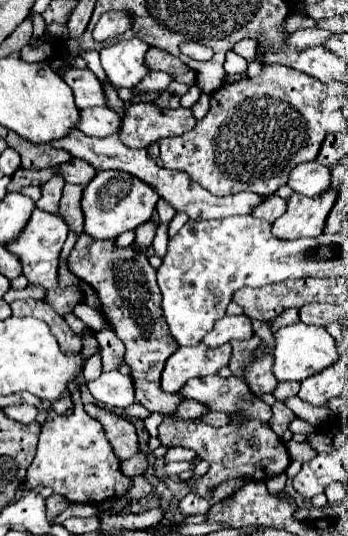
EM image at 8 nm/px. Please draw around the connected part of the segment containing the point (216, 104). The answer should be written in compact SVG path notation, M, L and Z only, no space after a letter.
M262 65L262 73L258 77L228 83L228 85L218 89L218 97L216 97L216 93L212 93L208 115L202 121L198 121L190 133L184 133L184 135L174 137L174 139L160 141L162 165L166 169L180 169L180 171L188 173L196 183L206 185L206 189L210 193L214 193L214 195L230 195L230 193L238 193L238 191L254 191L258 195L272 195L272 193L276 193L278 187L286 185L288 171L294 165L298 165L302 161L314 161L316 159L316 155L320 151L320 145L322 145L322 141L326 137L326 131L322 131L322 125L320 125L320 101L322 99L324 99L324 85L320 81L316 81L314 77L308 77L306 73L298 73L296 69L290 69L290 67L284 67L284 65Z

